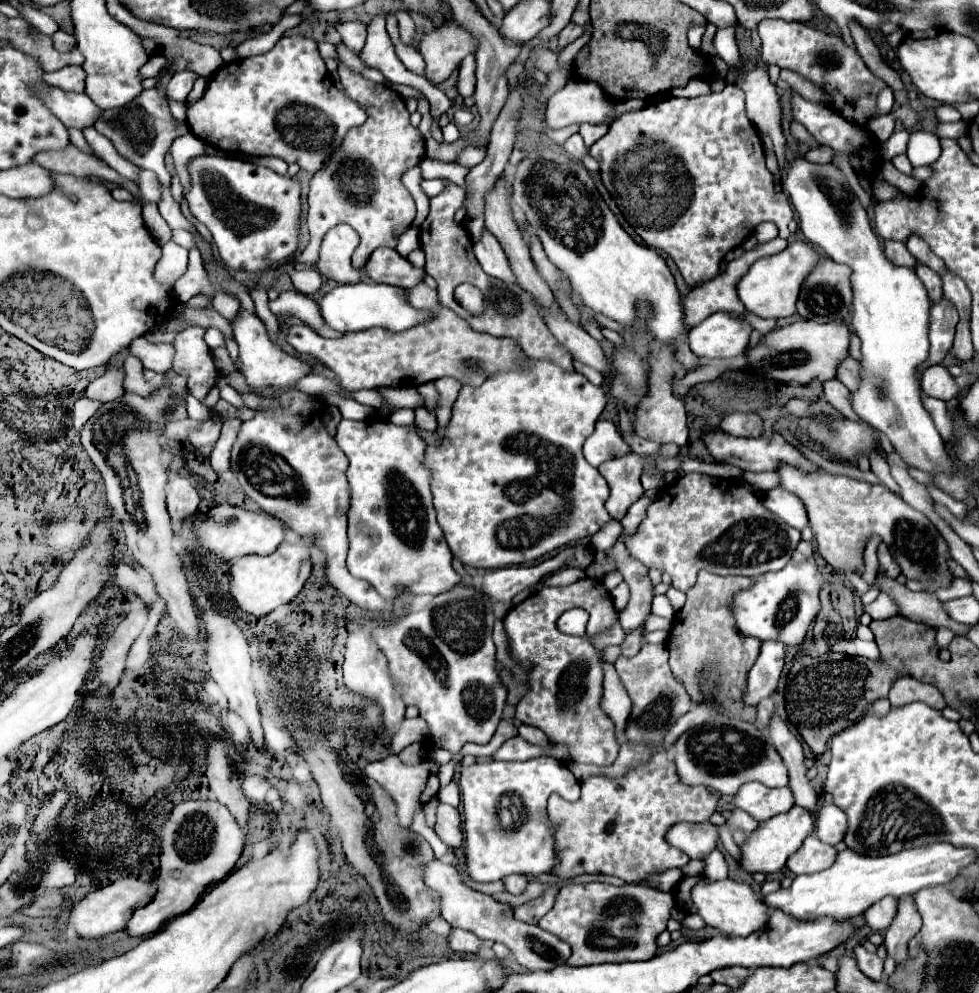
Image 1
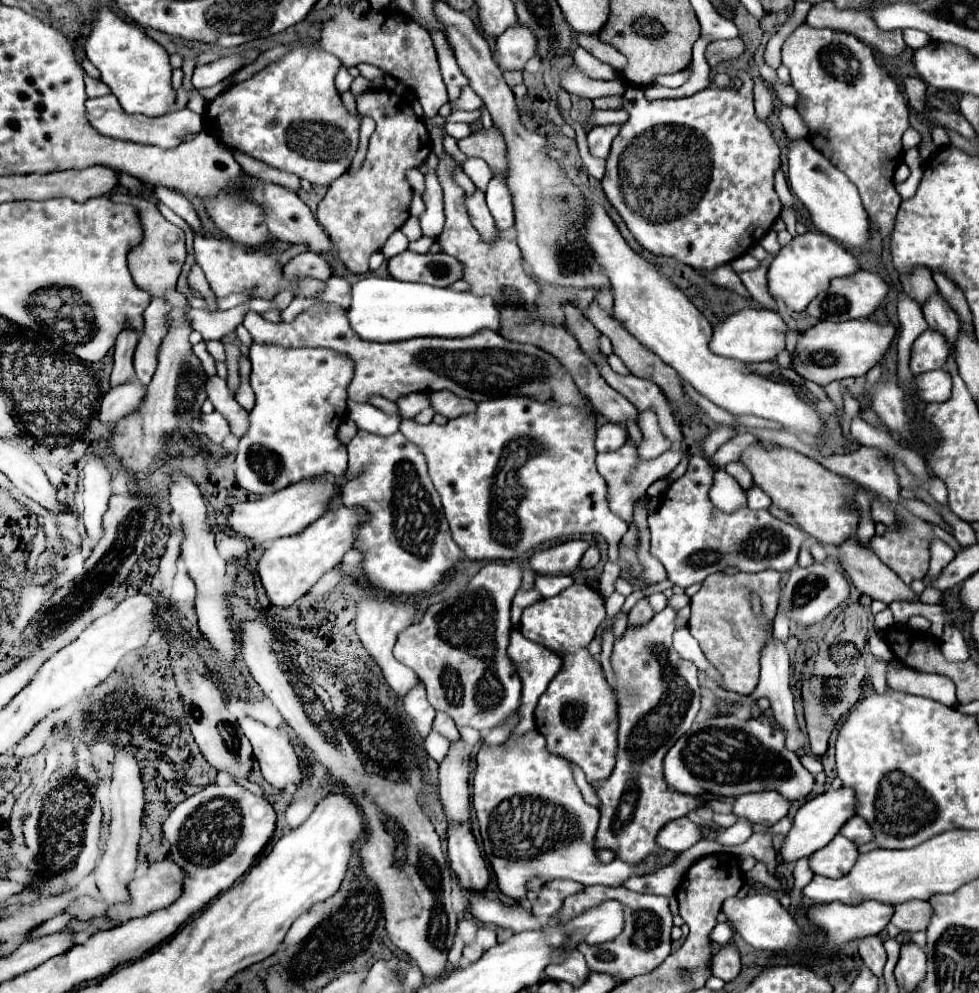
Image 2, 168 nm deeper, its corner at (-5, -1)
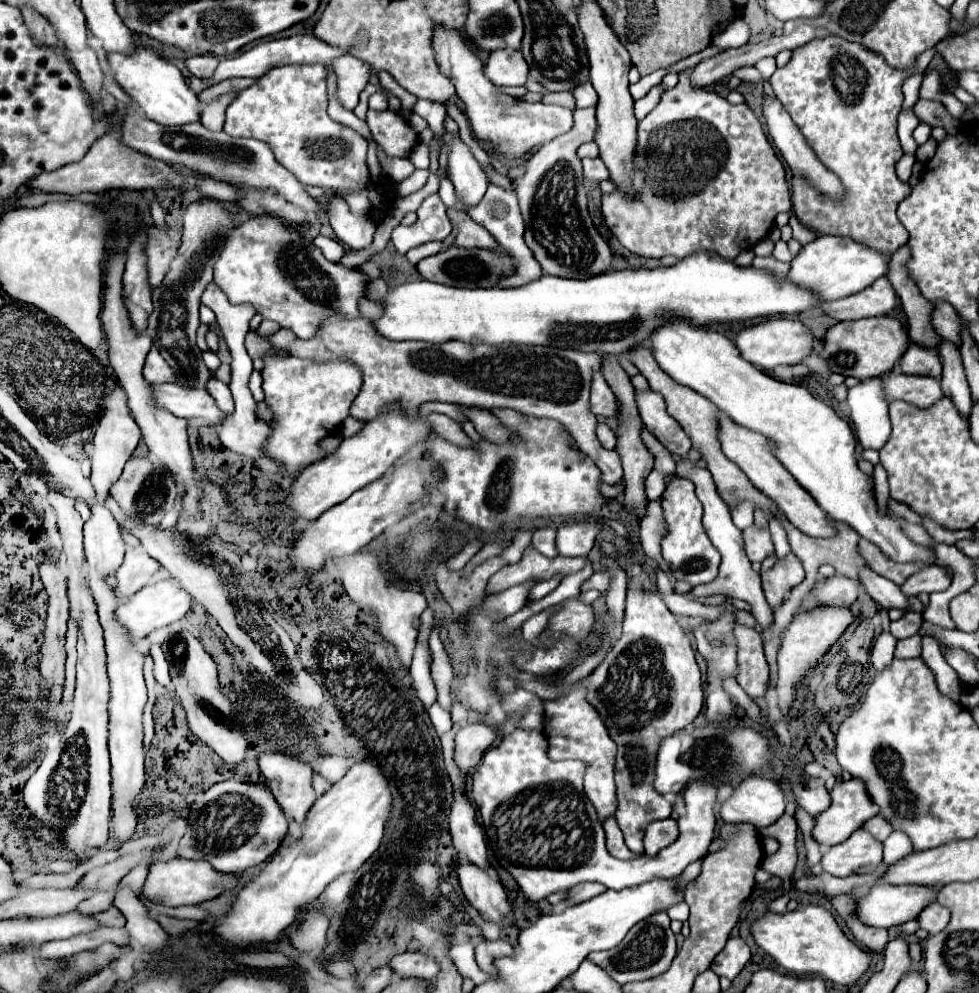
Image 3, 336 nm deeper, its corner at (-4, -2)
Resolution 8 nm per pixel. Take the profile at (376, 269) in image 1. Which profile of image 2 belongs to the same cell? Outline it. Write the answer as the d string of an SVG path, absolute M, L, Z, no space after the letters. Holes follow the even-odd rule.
M403 251L389 259L387 271L401 281L419 281L433 287L449 287L461 279L463 267L459 259L445 253L411 253Z

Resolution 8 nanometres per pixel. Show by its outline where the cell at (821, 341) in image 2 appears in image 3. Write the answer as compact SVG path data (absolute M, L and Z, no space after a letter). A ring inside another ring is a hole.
M890 316L862 318L862 320L838 322L836 326L830 326L824 336L824 348L820 350L818 356L824 362L828 362L830 372L866 380L890 372L892 366L904 354L906 346L908 346L908 336L896 318Z

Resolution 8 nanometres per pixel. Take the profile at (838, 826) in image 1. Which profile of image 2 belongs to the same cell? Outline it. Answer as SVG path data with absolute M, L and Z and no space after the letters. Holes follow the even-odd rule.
M861 817L849 819L849 821L841 827L839 833L845 835L847 839L851 839L851 841L857 843L857 845L863 845L863 843L873 841L873 831L869 831L869 823L865 823L865 819L861 819Z

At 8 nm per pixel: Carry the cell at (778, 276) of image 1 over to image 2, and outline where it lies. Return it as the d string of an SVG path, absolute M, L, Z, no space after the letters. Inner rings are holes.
M809 231L805 235L797 235L789 245L785 245L771 261L767 279L769 293L773 297L781 297L789 311L805 311L807 305L821 293L829 283L837 277L849 277L859 271L859 261L853 253L849 253L841 243L821 235L819 231Z

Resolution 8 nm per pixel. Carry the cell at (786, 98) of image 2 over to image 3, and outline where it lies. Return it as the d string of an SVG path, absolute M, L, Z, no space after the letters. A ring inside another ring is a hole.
M740 68L740 70L736 70L734 72L734 76L738 76L738 78L742 78L744 82L760 82L760 84L764 84L766 80L760 76L760 72L756 70L756 68Z

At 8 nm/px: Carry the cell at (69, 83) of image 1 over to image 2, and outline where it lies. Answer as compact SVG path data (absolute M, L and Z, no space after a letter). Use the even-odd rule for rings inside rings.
M85 75L85 85L87 85L87 95L89 97L103 97L109 93L109 87L103 81L95 81L89 75Z

